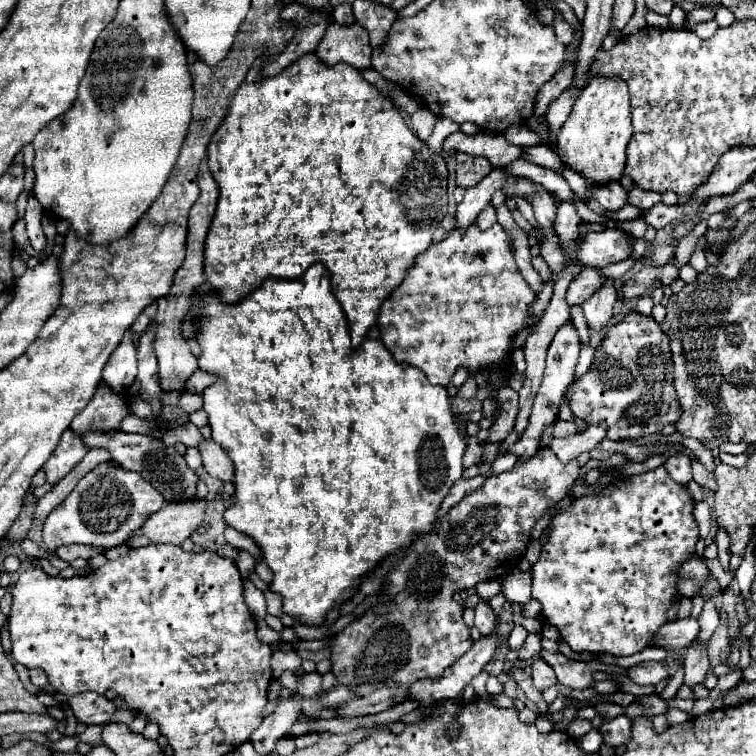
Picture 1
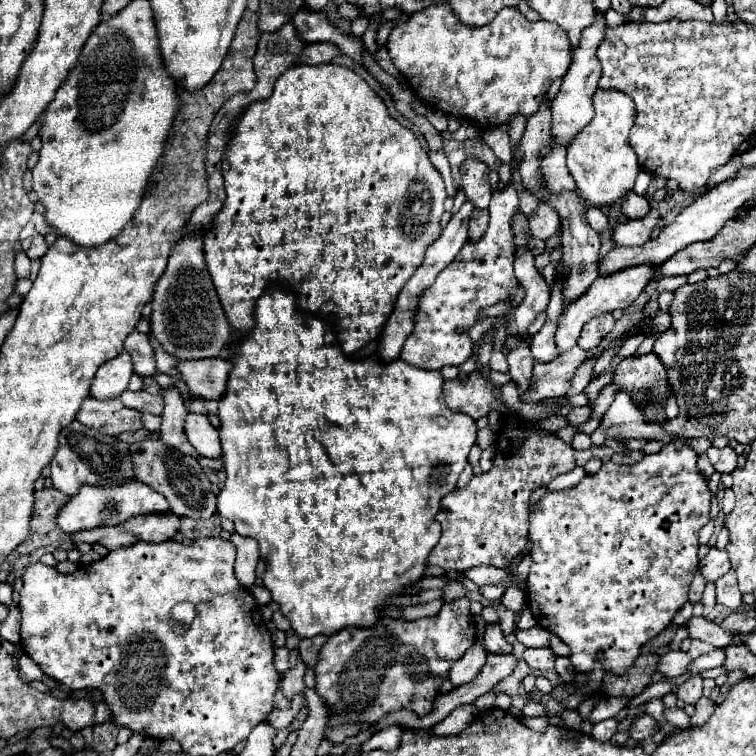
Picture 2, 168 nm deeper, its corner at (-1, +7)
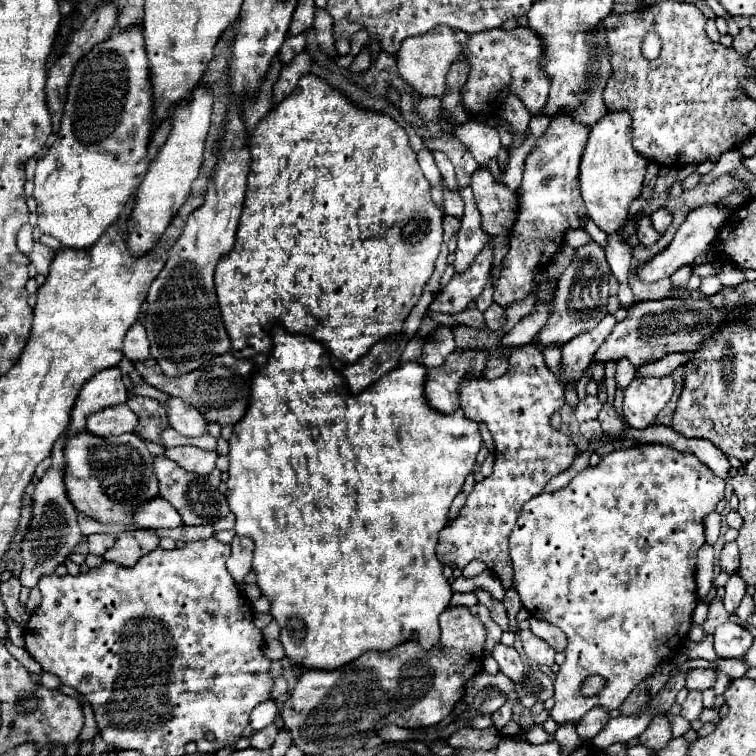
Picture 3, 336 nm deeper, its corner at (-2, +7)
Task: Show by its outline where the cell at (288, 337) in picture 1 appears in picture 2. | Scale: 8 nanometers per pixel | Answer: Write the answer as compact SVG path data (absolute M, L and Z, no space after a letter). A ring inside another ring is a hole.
M268 288L256 302L256 326L248 336L236 336L232 350L236 352L230 360L234 364L228 380L228 390L218 402L220 416L220 442L222 460L228 474L222 492L218 494L218 514L230 518L240 536L250 536L260 546L260 558L266 564L264 586L270 590L272 600L280 606L280 612L290 620L292 630L300 638L332 636L344 628L370 628L388 608L402 608L400 604L388 602L390 596L400 596L404 590L422 580L426 570L426 560L430 550L440 540L440 522L434 516L440 512L440 500L456 488L456 480L468 462L468 452L476 440L476 422L460 412L446 408L442 396L444 378L438 370L422 370L402 360L394 364L378 364L378 360L366 358L352 362L340 348L330 332L330 324L310 316L308 312L298 312L296 296L282 288Z

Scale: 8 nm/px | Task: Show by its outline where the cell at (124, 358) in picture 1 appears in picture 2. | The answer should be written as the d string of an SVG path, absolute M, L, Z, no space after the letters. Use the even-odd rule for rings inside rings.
M126 352L116 356L114 360L108 360L102 364L92 380L90 386L90 396L98 400L108 400L120 396L128 388L128 380L134 374L134 368L130 364L130 358Z

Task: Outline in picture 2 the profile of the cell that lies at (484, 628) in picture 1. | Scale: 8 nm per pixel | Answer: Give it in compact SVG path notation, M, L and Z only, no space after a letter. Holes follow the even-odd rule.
M494 624L494 626L486 628L484 644L486 644L488 652L496 652L496 654L510 654L512 652L512 644L506 642L506 638L500 630L500 624Z

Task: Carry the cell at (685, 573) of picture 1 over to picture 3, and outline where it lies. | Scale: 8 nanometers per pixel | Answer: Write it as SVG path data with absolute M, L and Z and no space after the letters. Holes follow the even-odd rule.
M727 542L719 554L719 570L725 574L735 574L739 568L739 550L735 542Z

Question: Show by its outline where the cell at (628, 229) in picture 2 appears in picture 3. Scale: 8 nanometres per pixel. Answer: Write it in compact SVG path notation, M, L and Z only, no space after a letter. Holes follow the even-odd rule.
M667 208L655 210L655 212L651 214L651 222L653 222L653 228L663 234L663 232L667 230L667 226L671 224L671 214L669 214L669 210L667 210Z

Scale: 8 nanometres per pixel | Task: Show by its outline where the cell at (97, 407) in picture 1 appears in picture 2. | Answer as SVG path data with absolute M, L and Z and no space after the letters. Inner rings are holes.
M88 396L82 402L82 406L76 414L76 420L82 422L84 426L88 426L88 428L102 432L102 434L120 436L122 432L142 428L140 416L142 414L138 410L124 406L120 398L94 400L94 398Z

